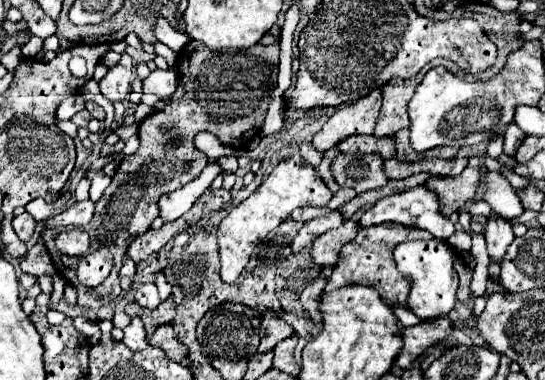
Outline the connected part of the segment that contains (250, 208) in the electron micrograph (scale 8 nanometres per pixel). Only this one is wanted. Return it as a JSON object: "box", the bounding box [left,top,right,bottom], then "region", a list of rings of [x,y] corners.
{"box":[219,154,331,284],"region":[[[293,154],[287,160],[281,160],[265,182],[241,204],[237,204],[219,224],[219,256],[221,256],[221,278],[223,282],[233,284],[243,268],[247,266],[253,248],[261,242],[273,228],[277,228],[295,208],[301,206],[325,206],[331,200],[331,190],[323,184],[317,168],[307,164],[299,154]]]}

